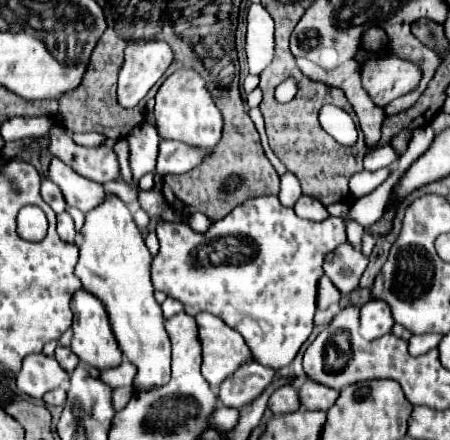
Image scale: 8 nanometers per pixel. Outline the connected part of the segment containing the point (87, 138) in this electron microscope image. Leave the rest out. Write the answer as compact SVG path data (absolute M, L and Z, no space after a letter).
M96 132L91 133L72 133L75 143L82 146L99 146L106 140L105 136Z

